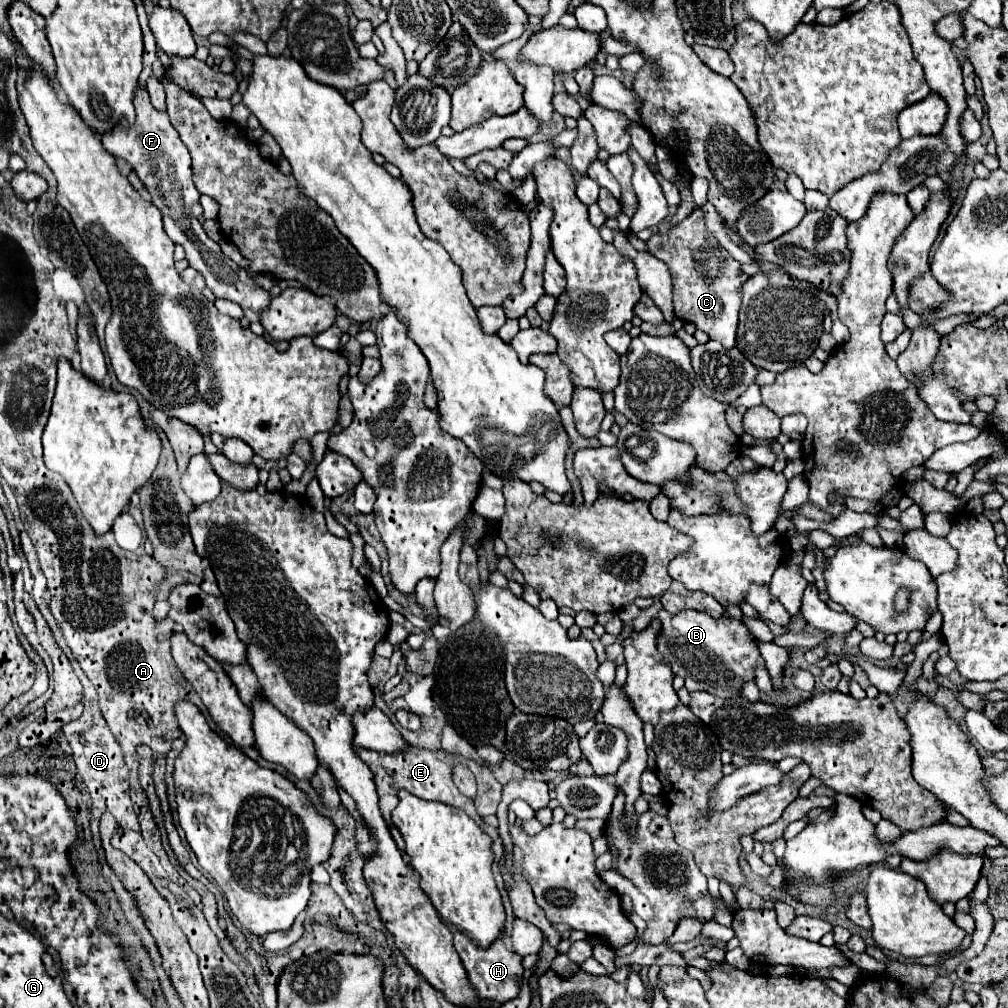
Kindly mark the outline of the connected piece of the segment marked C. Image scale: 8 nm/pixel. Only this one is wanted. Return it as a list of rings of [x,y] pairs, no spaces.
[[[696,208],[668,234],[654,234],[646,242],[646,246],[650,254],[666,262],[670,268],[676,316],[684,322],[694,322],[698,330],[704,330],[710,336],[710,340],[718,340],[726,348],[734,348],[742,284],[748,280],[748,276],[740,270],[740,264],[734,258],[730,258],[720,248],[720,244],[708,234],[702,210]]]

